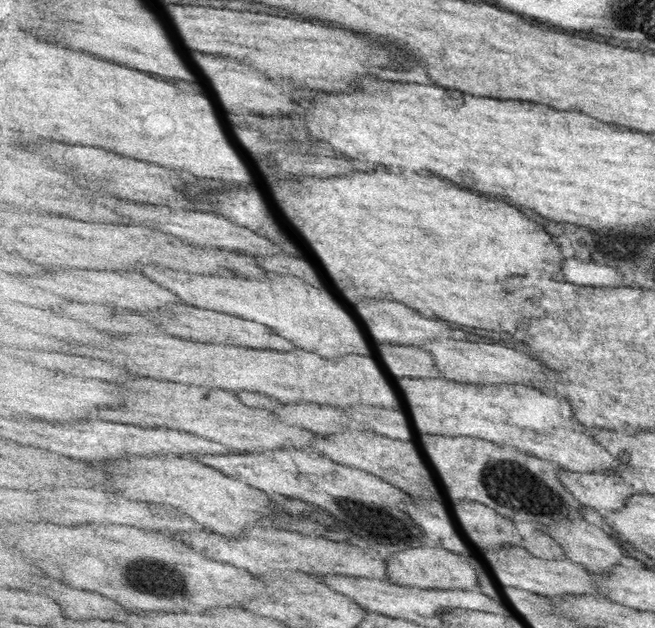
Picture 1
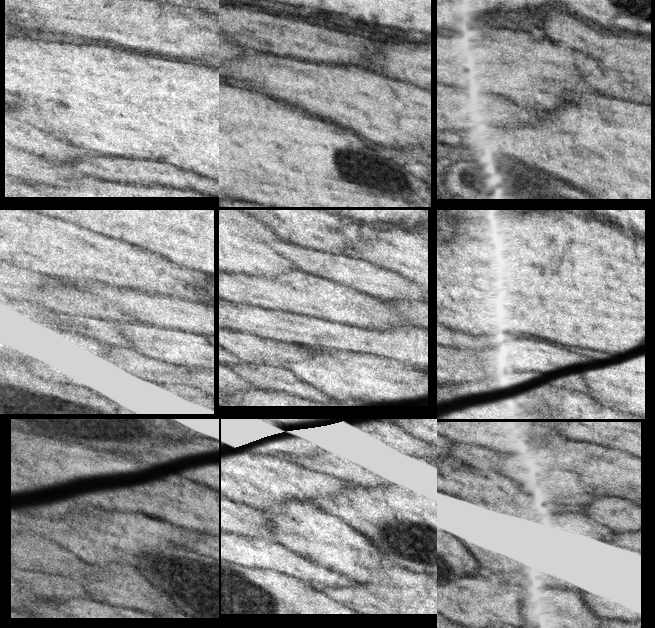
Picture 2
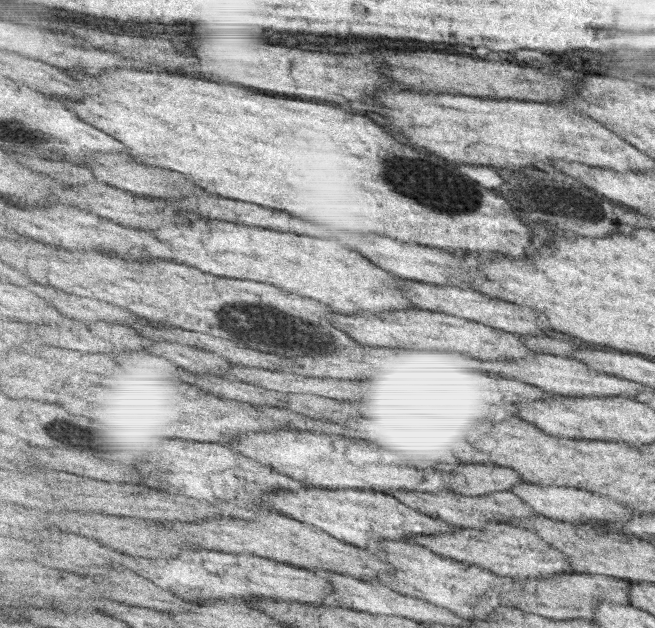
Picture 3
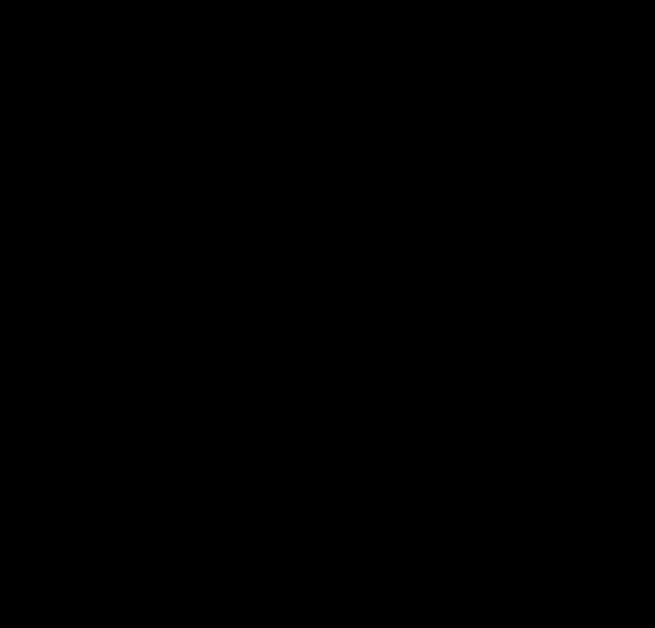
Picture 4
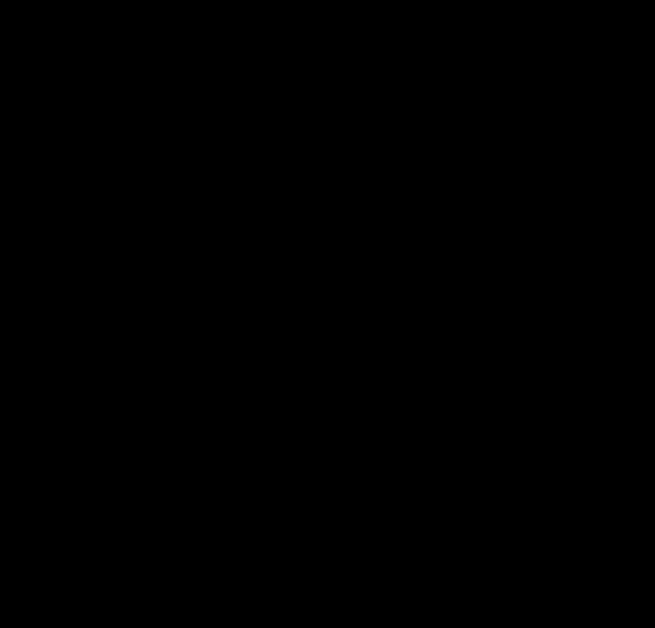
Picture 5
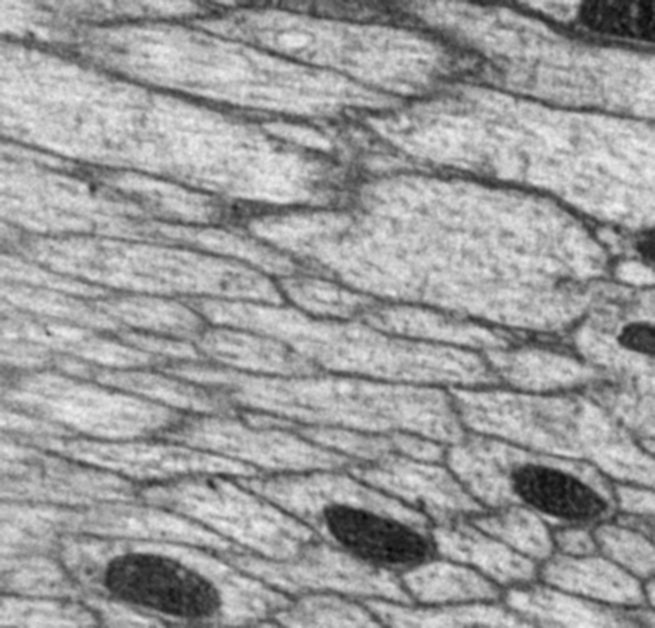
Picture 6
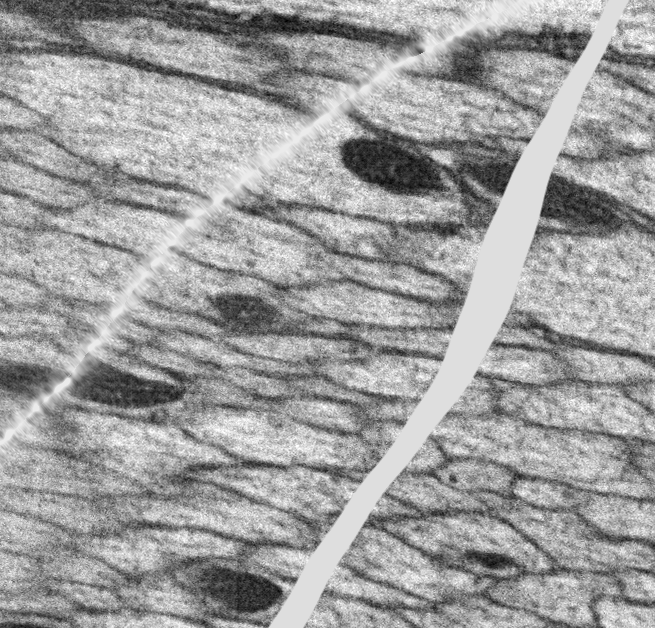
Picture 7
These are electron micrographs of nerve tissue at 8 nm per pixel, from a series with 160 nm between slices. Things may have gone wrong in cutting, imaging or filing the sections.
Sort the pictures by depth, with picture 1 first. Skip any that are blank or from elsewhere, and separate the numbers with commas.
1, 6, 2, 7, 3

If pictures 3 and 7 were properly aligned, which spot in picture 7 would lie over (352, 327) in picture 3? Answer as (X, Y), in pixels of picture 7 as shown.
(345, 315)

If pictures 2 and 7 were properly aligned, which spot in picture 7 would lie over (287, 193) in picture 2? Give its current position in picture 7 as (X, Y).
(277, 181)

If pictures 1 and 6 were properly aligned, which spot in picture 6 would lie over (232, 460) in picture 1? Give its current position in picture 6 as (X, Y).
(218, 468)

